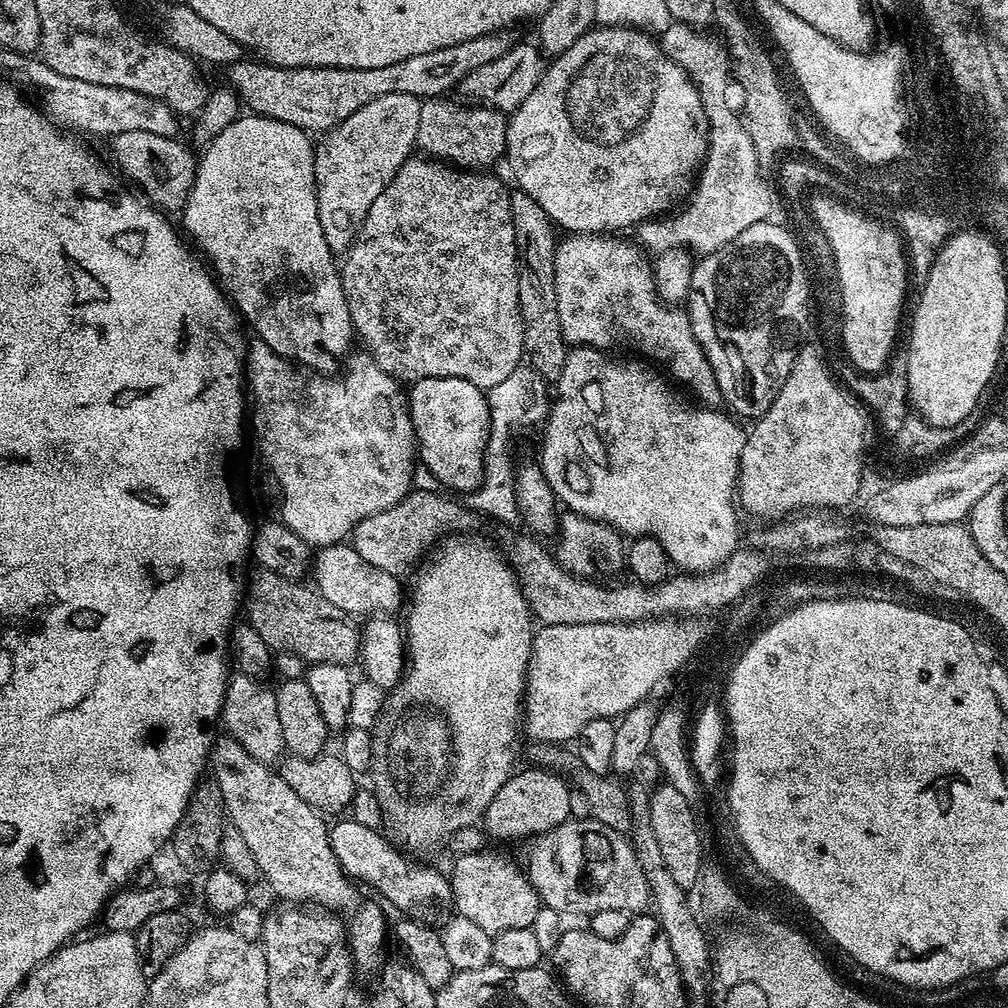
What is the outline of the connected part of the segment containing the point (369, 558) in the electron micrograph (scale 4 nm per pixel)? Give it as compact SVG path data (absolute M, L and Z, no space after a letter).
M413 490L395 504L370 518L362 518L352 529L350 543L354 550L370 566L378 566L378 570L386 570L386 574L394 574L398 578L404 578L408 571L411 573L439 545L440 541L449 534L455 533L455 528L460 528L464 524L465 509L459 503L457 505L452 500L447 500L437 492L420 492Z

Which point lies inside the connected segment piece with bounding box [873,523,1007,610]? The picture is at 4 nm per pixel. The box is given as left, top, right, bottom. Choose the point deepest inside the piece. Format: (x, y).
(946, 553)

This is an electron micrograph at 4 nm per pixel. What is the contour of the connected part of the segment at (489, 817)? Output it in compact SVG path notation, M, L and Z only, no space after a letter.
M528 766L525 772L517 771L494 794L490 806L484 811L482 828L496 840L527 841L533 836L550 832L572 816L572 792L563 776L539 766Z

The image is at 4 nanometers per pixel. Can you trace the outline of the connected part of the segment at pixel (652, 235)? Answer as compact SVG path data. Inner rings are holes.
M732 116L711 117L708 152L690 199L675 214L667 218L653 218L639 225L639 243L649 253L659 254L671 248L687 248L693 254L716 252L738 238L742 230L769 219L772 192L760 173L762 165L754 154L748 129L737 117L736 120Z

